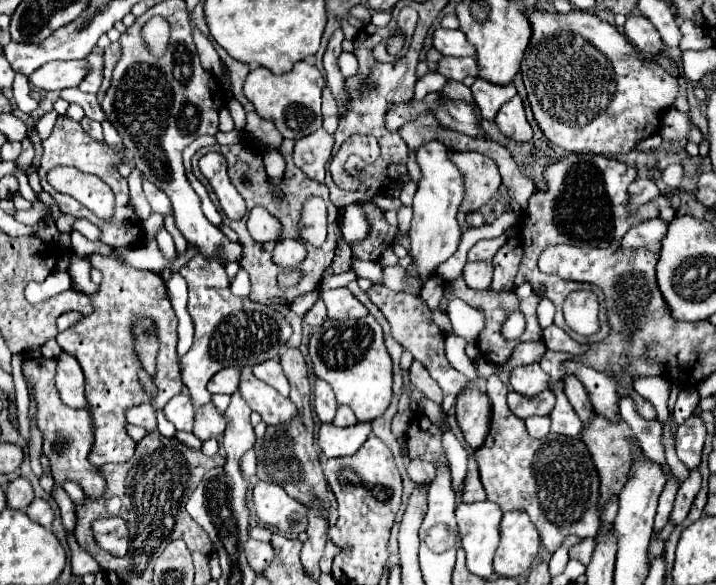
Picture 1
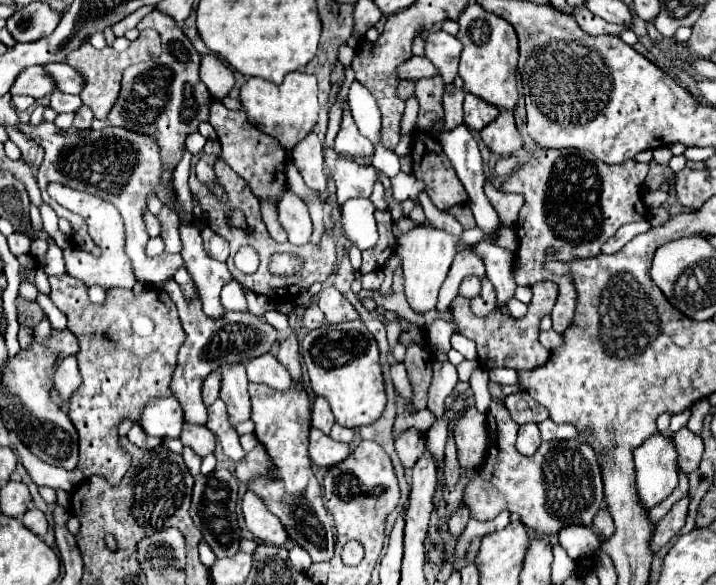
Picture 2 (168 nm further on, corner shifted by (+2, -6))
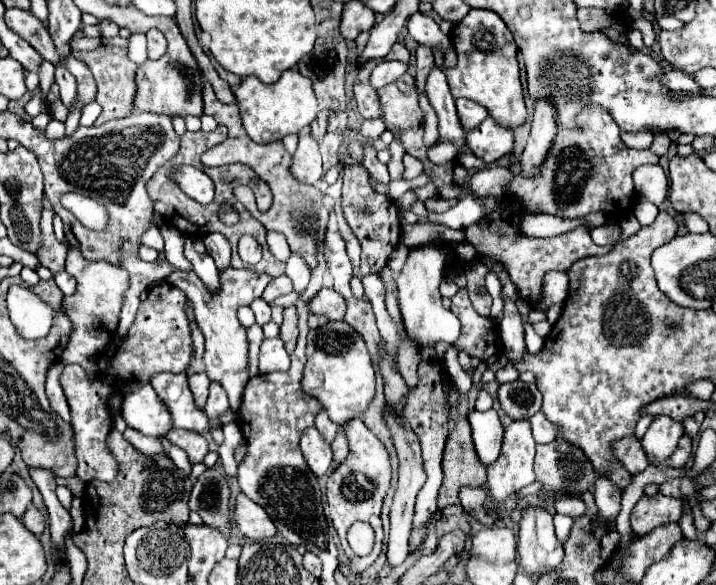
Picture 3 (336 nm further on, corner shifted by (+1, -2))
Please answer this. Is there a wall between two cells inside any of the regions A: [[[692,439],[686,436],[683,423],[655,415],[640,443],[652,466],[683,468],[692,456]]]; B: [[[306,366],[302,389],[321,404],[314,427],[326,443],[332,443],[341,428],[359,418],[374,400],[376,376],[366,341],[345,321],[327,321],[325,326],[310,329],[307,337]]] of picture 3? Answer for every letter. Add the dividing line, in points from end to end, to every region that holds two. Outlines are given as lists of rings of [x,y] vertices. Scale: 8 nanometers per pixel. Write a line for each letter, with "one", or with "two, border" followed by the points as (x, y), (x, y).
A: two, border (684, 433), (677, 441), (675, 449), (667, 458), (665, 465)
B: two, border (321, 407), (330, 418), (341, 427)

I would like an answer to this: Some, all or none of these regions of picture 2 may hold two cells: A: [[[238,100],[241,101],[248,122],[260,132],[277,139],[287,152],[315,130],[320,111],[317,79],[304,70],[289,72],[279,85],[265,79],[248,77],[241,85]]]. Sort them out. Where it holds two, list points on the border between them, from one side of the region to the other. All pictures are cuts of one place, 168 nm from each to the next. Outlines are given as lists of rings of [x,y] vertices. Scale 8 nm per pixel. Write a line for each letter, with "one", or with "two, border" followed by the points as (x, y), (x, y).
A: one

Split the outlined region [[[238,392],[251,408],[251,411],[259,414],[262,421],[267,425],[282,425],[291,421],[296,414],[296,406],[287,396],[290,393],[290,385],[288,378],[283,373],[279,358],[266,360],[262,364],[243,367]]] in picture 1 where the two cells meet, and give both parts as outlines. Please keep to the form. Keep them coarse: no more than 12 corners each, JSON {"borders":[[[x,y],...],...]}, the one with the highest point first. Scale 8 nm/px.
{"borders":[[[280,359],[253,366],[253,374],[282,395],[290,393]],[[242,368],[239,395],[267,425],[293,419],[288,396]]]}

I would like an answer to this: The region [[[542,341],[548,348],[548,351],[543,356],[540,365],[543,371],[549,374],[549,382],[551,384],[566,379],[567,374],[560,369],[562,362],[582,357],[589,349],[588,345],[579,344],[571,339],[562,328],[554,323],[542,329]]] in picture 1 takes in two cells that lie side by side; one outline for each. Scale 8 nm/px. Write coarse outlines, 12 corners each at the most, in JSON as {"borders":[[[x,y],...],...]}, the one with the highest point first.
{"borders":[[[554,323],[542,329],[548,350],[582,357],[589,349]],[[548,350],[540,365],[551,384],[566,379],[562,362],[572,354]]]}

